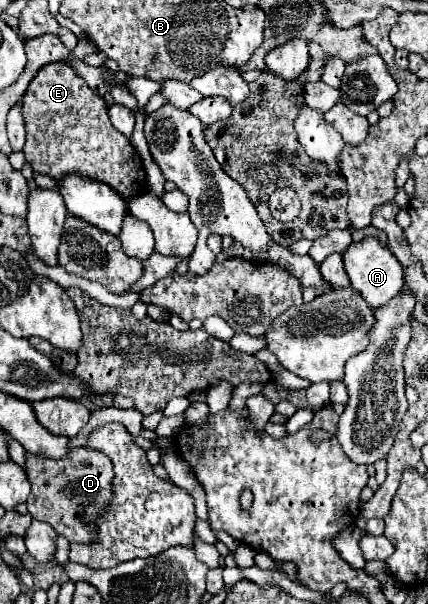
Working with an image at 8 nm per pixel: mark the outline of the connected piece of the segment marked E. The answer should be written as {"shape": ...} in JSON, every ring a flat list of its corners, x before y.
{"shape":[[56,61,56,63,44,65,36,73,34,81,30,81,30,85,22,97,22,117,26,121,24,155,26,155,26,163,32,167,34,173,54,177,54,181,60,181,66,175,88,177,92,181,110,185,126,201,148,193,146,173,144,173,140,155,130,145,130,139,122,137,110,123,106,101,102,97,98,97,86,85,86,81,76,73,76,69,70,67,66,61]]}

